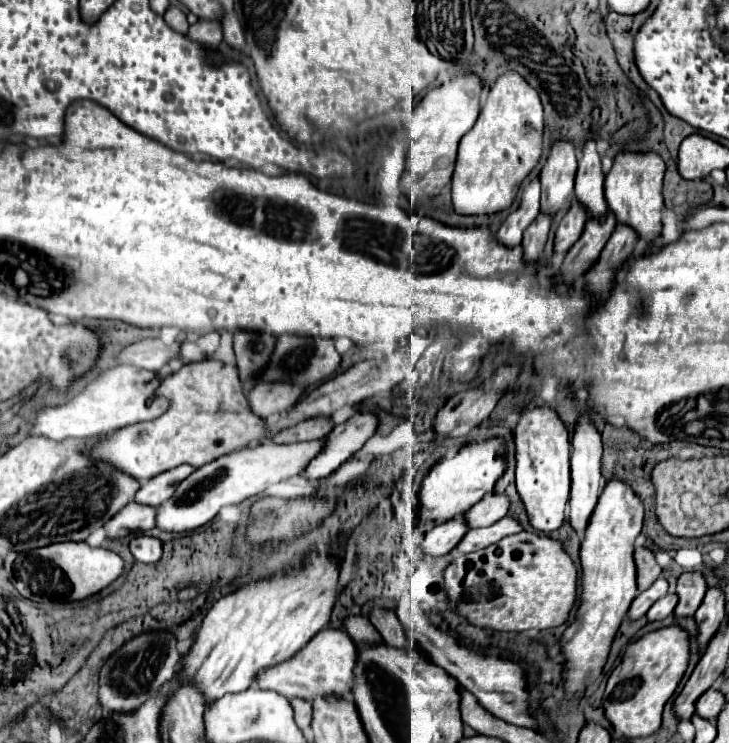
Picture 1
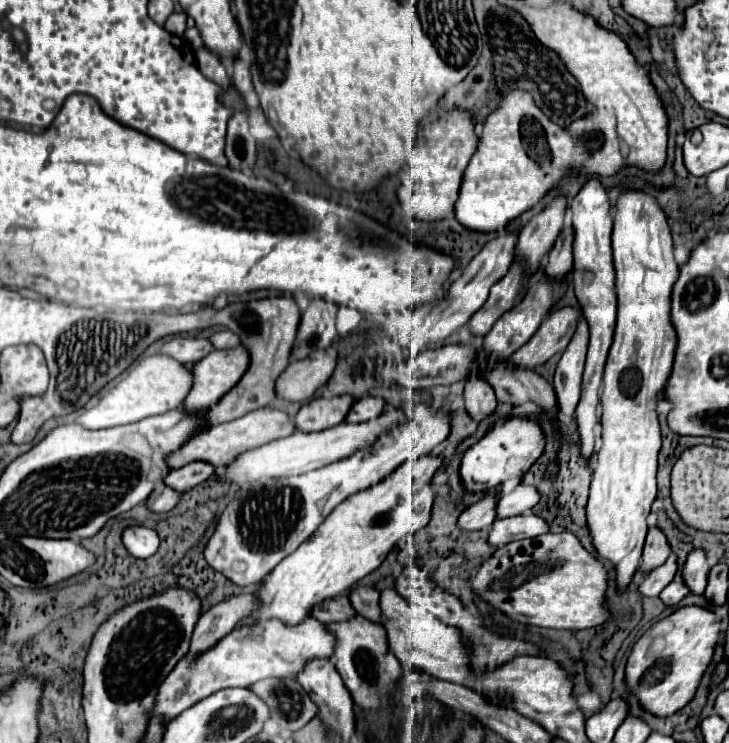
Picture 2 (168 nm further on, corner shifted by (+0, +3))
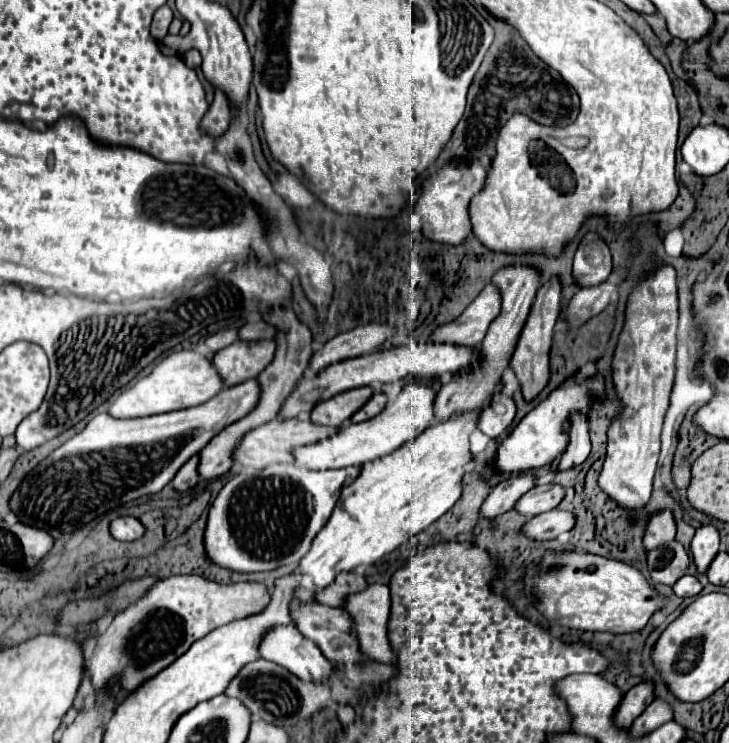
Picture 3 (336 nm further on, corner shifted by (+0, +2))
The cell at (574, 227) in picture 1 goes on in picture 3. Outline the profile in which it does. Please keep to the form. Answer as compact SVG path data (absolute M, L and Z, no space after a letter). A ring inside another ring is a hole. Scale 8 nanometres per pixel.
M549 279L539 291L535 305L531 309L531 315L521 331L519 343L515 347L511 367L521 383L521 391L525 401L533 401L549 383L549 351L551 351L551 341L553 341L553 325L559 315L559 301L561 301L561 285L559 279Z

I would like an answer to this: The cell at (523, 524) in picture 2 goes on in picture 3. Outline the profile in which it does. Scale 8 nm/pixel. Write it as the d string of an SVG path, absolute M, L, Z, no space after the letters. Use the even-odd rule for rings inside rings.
M553 509L541 515L535 515L529 519L529 523L523 527L523 533L529 539L557 539L561 533L571 531L573 527L573 513L569 511L561 511L561 509Z

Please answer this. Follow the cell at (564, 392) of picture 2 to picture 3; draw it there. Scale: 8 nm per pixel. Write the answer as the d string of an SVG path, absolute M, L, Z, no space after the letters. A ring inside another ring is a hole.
M575 415L575 419L571 419L571 441L569 441L569 449L561 455L559 459L559 469L571 469L581 465L589 451L591 451L591 441L589 441L589 431L587 431L587 419L583 415Z

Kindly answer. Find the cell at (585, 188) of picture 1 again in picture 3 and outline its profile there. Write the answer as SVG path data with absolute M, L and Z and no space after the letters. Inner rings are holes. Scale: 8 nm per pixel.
M585 235L575 255L573 273L583 287L599 285L611 275L611 253L599 235Z

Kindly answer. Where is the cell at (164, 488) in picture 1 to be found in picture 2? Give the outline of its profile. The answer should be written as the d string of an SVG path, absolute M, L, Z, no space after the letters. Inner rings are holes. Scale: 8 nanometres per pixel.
M191 462L179 470L171 470L163 478L163 484L177 490L179 494L185 494L191 488L195 488L197 484L209 480L213 476L213 472L215 472L215 468L207 462Z

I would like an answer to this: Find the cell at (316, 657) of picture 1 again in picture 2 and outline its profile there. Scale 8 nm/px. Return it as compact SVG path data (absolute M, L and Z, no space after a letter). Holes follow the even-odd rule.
M309 618L299 626L285 626L281 622L267 620L255 626L233 630L221 642L217 642L217 646L207 650L199 658L181 659L175 670L161 684L153 714L175 718L189 706L223 688L247 688L253 682L265 678L297 678L297 674L307 666L309 660L331 660L335 642L337 638L327 628L327 624L315 618Z

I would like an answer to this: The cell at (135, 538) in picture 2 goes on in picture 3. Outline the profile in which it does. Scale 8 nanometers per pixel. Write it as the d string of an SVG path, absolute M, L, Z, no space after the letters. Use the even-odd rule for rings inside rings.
M117 517L109 523L109 531L117 541L135 541L143 537L145 529L135 517Z

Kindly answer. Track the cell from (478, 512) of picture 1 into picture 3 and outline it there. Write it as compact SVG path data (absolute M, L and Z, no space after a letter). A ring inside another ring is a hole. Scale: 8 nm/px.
M553 483L553 485L537 485L535 489L527 491L515 505L515 509L525 515L533 517L551 509L557 509L561 503L561 497L565 497L565 487Z

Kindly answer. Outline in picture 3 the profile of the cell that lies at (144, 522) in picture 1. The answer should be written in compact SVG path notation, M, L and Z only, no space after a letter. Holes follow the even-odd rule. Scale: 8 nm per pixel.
M193 455L193 459L189 459L185 463L185 467L181 467L181 471L177 471L177 475L173 479L173 485L177 491L191 489L197 483L197 479L199 479L197 467L199 467L199 455Z

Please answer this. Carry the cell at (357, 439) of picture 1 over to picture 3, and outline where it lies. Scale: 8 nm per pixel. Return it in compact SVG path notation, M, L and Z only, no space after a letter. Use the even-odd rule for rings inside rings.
M375 393L375 395L351 417L351 423L361 423L361 421L365 421L365 419L371 419L373 415L379 415L381 409L385 409L385 403L387 403L385 393Z

